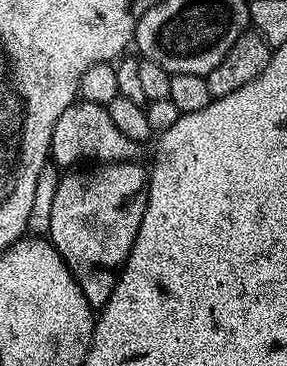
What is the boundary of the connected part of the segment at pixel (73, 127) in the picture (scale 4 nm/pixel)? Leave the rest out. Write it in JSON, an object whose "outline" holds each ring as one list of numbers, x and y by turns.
{"outline":[[77,99,76,103,66,106,66,110,62,110,62,115,58,117,58,122,54,122,50,160,57,169,72,170,85,162,101,164,117,164,127,160,136,162,141,159,140,152,142,152,141,145,126,138,126,134,122,134,122,130,114,126,108,109,103,104]]}

